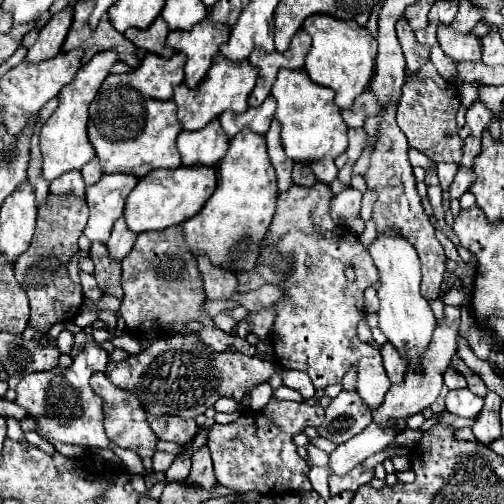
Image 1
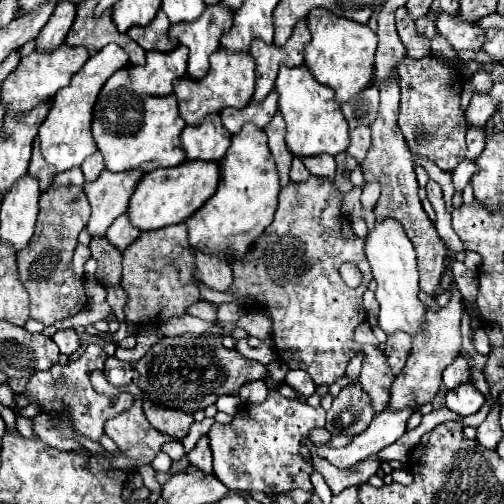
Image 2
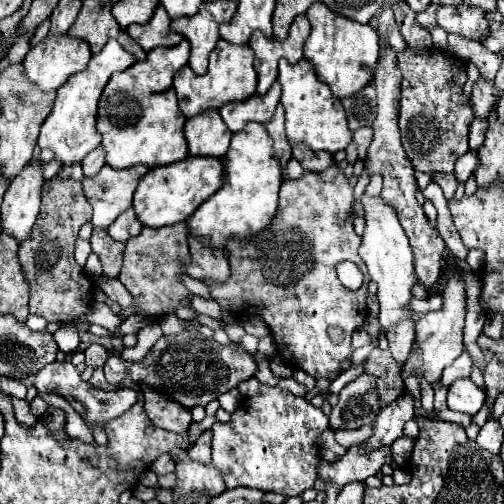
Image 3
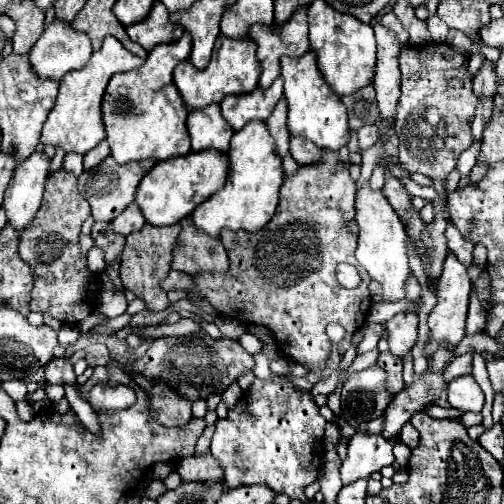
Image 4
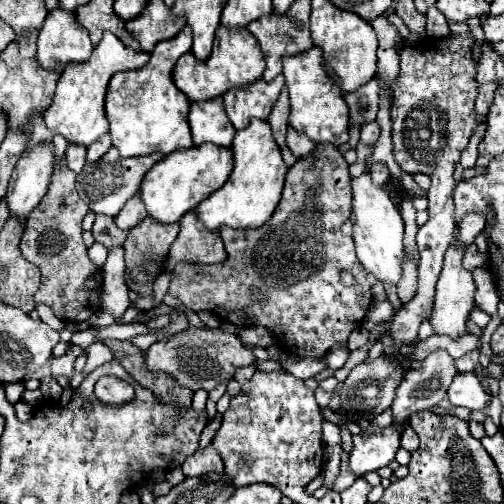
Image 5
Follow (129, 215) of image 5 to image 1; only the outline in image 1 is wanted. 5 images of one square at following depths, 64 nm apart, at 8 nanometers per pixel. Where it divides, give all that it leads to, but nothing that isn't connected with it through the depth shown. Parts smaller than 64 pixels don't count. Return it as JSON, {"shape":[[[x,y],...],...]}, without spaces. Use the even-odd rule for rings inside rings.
{"shape":[[[118,218],[118,220],[114,222],[110,240],[106,242],[106,246],[108,246],[110,254],[112,254],[112,258],[114,258],[114,260],[122,260],[122,258],[132,250],[134,242],[136,242],[136,236],[138,236],[136,232],[128,230],[124,218]]]}

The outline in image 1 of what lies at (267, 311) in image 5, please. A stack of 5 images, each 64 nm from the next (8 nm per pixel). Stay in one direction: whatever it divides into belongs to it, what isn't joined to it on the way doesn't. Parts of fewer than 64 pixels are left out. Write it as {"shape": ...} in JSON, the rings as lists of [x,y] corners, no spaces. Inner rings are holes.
{"shape":[[[316,182],[314,186],[296,186],[292,184],[290,190],[278,194],[278,206],[274,220],[260,244],[260,256],[256,260],[256,268],[250,272],[238,272],[238,292],[250,292],[264,284],[276,284],[286,290],[286,294],[274,302],[276,306],[276,322],[272,330],[272,346],[276,360],[282,368],[306,372],[312,378],[316,390],[326,388],[330,384],[338,384],[342,376],[348,372],[352,364],[358,366],[358,394],[372,408],[376,410],[390,388],[390,380],[384,370],[382,356],[379,349],[364,344],[356,336],[356,324],[364,316],[364,300],[362,294],[368,286],[378,282],[376,266],[368,256],[368,250],[360,244],[356,234],[350,232],[348,226],[338,224],[330,216],[334,192],[328,184]],[[346,264],[356,268],[356,282],[348,282],[344,276]]]}

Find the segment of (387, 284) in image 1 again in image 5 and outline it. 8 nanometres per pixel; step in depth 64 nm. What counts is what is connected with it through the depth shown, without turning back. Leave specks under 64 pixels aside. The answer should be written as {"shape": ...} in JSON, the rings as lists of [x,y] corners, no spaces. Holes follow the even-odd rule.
{"shape":[[[364,172],[358,178],[350,178],[352,188],[352,240],[356,246],[356,254],[362,266],[372,272],[380,282],[398,284],[400,280],[400,262],[404,258],[404,220],[400,216],[398,206],[392,202],[388,188],[382,184],[374,184],[370,174]]]}

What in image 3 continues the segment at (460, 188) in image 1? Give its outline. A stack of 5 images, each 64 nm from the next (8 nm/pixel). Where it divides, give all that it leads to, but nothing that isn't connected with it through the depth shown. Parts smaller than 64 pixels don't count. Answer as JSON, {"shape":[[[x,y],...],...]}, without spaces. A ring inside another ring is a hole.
{"shape":[[[470,150],[470,152],[466,152],[464,156],[460,156],[460,158],[456,160],[454,174],[456,174],[458,182],[466,182],[466,180],[474,174],[476,168],[478,168],[478,154],[476,154],[474,150]]]}

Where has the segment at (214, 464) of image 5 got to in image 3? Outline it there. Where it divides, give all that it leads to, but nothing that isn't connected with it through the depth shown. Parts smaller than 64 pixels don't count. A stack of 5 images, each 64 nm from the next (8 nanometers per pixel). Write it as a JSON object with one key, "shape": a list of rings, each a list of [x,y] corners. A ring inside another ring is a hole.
{"shape":[[[184,458],[176,462],[176,488],[172,490],[176,498],[184,498],[190,492],[208,492],[210,496],[218,496],[226,490],[220,470],[214,464],[202,464],[192,458]]]}

